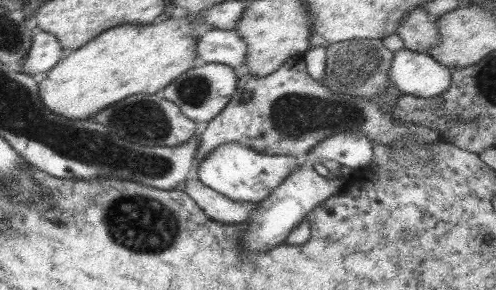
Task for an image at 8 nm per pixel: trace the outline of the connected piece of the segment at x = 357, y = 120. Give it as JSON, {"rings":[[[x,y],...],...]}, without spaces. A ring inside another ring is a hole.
{"rings":[[[292,56],[270,75],[256,77],[242,72],[238,76],[234,95],[226,107],[201,128],[194,156],[195,165],[212,149],[225,143],[241,143],[264,155],[292,155],[302,157],[307,151],[335,133],[358,130],[365,133],[374,144],[390,145],[398,138],[408,136],[426,143],[441,141],[437,131],[416,123],[397,123],[391,114],[380,111],[383,97],[364,99],[332,93],[305,70],[302,56]],[[248,93],[248,97],[245,97]]]}

